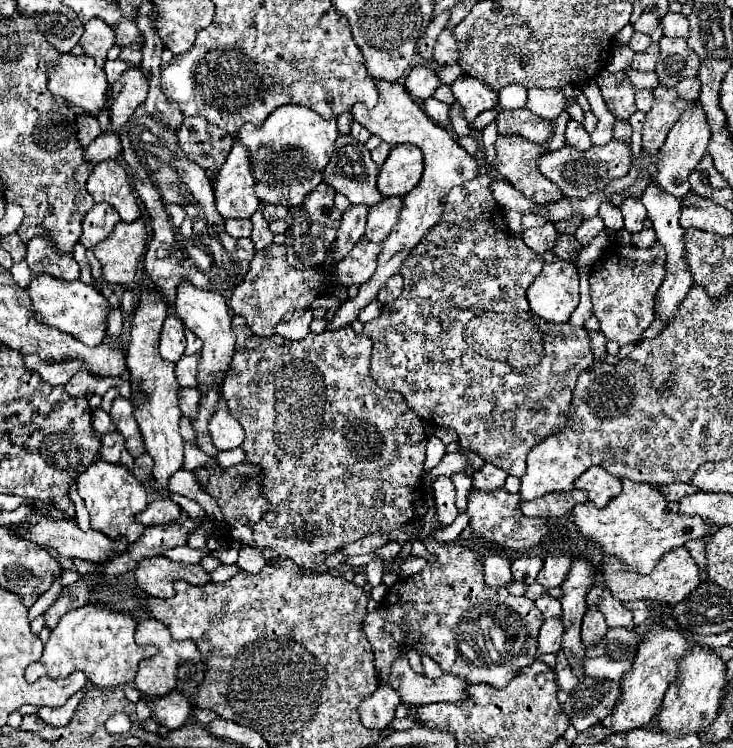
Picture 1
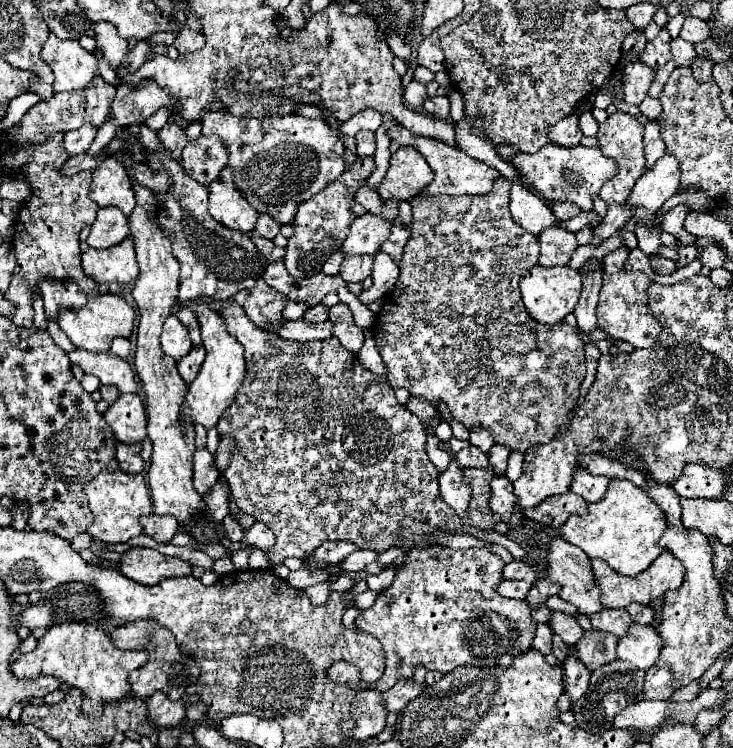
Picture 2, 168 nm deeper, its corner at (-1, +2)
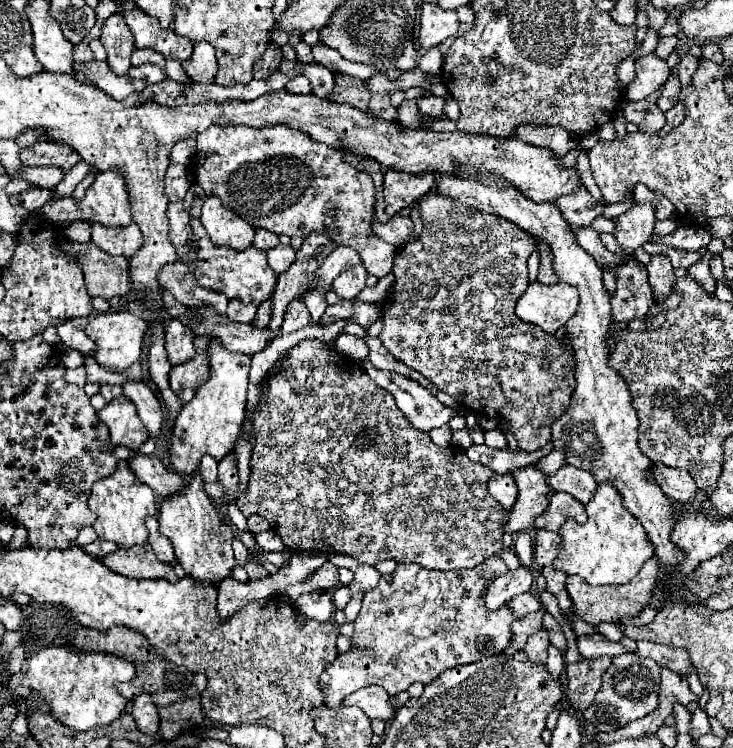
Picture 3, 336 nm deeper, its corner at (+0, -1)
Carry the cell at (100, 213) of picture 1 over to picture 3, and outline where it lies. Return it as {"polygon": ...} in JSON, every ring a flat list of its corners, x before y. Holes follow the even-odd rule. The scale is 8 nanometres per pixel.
{"polygon":[[129,224,127,228,93,226,91,240,111,256,125,256,125,258,131,258,143,246,143,236,137,224]]}

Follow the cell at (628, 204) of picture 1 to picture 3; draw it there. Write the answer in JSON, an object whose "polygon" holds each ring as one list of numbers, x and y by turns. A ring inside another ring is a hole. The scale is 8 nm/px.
{"polygon":[[665,254,651,256,647,270,649,270,649,284,653,288,655,304,663,304,669,298,669,294,673,292,673,284,677,282,671,260]]}

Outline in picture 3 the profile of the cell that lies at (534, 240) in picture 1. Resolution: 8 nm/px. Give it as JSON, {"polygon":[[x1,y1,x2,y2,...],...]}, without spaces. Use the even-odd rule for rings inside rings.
{"polygon":[[539,242,537,244,537,250,539,250,539,256,541,256,541,264,539,264,539,276,537,276,537,282,539,284,557,284,557,276,555,276,555,270,553,270,553,260,551,260,551,250]]}

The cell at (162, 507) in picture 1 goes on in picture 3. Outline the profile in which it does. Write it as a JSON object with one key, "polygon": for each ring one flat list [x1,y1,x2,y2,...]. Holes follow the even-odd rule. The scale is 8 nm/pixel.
{"polygon":[[149,516,145,520,147,528,149,528,149,546,153,548,155,556,165,562,165,564,173,564,175,562,175,554,173,554,173,548,171,548,171,542,159,532,159,522,155,516]]}

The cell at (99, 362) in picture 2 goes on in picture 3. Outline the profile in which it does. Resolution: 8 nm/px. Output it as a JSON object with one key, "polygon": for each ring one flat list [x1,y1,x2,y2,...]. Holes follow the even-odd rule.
{"polygon":[[127,382,123,384,123,390,123,394,135,402,137,414,143,420,151,438,159,438,165,426,165,414,155,392,145,382]]}

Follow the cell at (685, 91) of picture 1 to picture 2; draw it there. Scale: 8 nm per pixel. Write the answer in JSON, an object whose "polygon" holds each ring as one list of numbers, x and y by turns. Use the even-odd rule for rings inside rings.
{"polygon":[[696,57,696,61,692,63,692,67,690,67,690,69,692,69,694,79,696,79,698,83,708,83,708,81,712,81,712,67,714,67,714,63,712,63,712,61]]}

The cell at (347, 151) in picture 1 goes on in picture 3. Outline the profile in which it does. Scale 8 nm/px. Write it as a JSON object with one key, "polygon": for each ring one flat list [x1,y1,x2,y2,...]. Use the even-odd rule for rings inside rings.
{"polygon":[[399,214,395,218,391,218,387,224,379,224,375,220,375,234,381,240,385,240,387,244,401,248,409,242,409,238,413,238,413,222,411,222,411,218,403,218]]}

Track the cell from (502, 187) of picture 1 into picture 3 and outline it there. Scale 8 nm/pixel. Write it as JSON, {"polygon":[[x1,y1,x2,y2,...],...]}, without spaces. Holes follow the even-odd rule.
{"polygon":[[577,188,573,194,567,194,567,196,561,196,559,200,555,200,555,204,559,206,565,220,573,228,589,226,593,222,593,218,603,214,603,208,605,208,605,204,595,200,587,192,587,188]]}

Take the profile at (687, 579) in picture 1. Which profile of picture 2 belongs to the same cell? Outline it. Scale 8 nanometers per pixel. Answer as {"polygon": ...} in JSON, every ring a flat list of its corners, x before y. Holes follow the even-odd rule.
{"polygon":[[660,553,660,557,644,573,640,573,640,577,624,577,620,573,612,571,600,559,592,559,592,571,600,585,602,603,608,609,622,609,622,607,628,607,630,603,646,603,648,605,652,599,664,595,666,591,678,589,684,583,684,575,686,575,684,565,676,557,672,557,672,553]]}

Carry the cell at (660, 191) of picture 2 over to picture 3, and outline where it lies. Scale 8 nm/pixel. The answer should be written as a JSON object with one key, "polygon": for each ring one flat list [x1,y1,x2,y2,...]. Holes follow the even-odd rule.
{"polygon":[[633,204,631,212,617,218,617,228,613,232,623,256,633,256,653,234,655,228,655,208,651,204]]}

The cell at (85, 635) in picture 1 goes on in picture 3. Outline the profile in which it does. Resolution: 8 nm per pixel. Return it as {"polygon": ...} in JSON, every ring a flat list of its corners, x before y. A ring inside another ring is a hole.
{"polygon":[[51,646,25,660,21,672,9,678,9,688,27,686,43,698,55,720,73,730,89,730,93,726,107,726,125,712,127,700,117,688,133,680,133,676,135,666,119,656,83,654,79,648]]}

